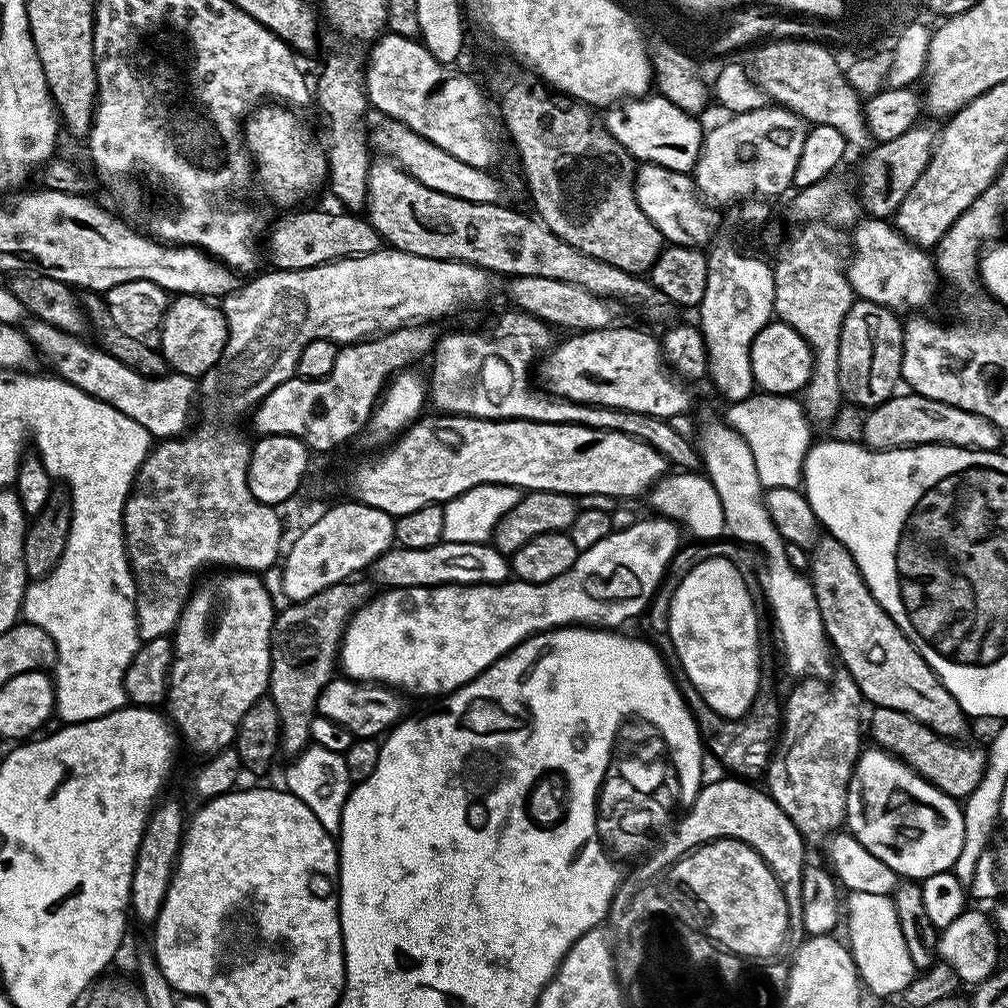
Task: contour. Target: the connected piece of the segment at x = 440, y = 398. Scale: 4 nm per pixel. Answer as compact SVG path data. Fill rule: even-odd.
M508 310L497 324L489 328L480 328L477 332L448 332L445 336L443 333L437 339L431 357L430 404L436 407L433 409L440 414L473 416L479 420L568 424L568 416L564 416L560 408L569 408L571 400L553 398L532 389L534 365L553 347L552 332L553 329L537 316Z

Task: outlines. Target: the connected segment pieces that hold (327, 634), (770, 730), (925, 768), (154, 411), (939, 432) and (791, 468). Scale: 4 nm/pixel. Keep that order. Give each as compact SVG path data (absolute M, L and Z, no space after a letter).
M345 582L330 586L312 598L305 601L289 603L281 607L275 613L272 621L272 645L270 646L270 678L268 679L267 695L274 702L280 719L280 743L279 751L288 755L288 758L295 758L309 747L312 735L310 734L310 722L316 717L316 703L318 694L334 679L334 673L338 668L338 657L340 654L340 640L344 636L344 629L352 615L368 603L373 595L371 583L354 584Z
M676 666L671 669L672 679L680 688L684 696L684 702L692 709L692 717L696 719L696 725L700 727L700 734L704 741L705 749L720 764L729 768L731 775L736 778L763 777L772 759L774 745L777 743L782 727L782 700L776 697L776 684L768 678L761 679L760 689L752 703L748 715L741 720L727 720L722 714L710 710L706 706L706 698L698 694L694 682L686 675L683 668Z
M873 707L872 711L872 740L877 748L883 748L892 756L897 756L907 768L920 775L923 780L930 782L942 794L951 796L960 802L968 797L982 781L984 768L988 757L985 749L971 748L968 744L960 744L955 739L939 736L930 726L910 718L910 714L902 714L902 710Z
M33 319L31 323L26 328L28 341L42 357L43 363L45 360L53 368L49 369L59 379L114 406L114 410L138 422L138 426L142 426L142 430L146 430L157 441L180 438L189 431L188 419L192 416L192 408L194 412L194 397L198 392L195 379L175 371L163 376L143 376L130 370L130 366L122 366L118 358L114 358L103 348L91 348L79 335L63 332L42 320Z
M897 394L871 409L864 420L863 443L874 449L910 448L917 444L949 444L955 448L971 448L974 452L995 452L1001 447L999 430L986 418L978 414L970 414L966 410L958 410L958 406L950 406L946 402L938 402L934 398L915 394Z
M753 394L731 410L731 423L754 454L754 466L758 466L761 485L765 489L800 488L804 479L804 459L814 443L813 425L803 403L795 395Z

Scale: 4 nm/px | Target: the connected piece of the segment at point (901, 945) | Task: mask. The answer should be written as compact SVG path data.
M851 893L846 900L846 928L847 924L846 943L850 959L856 963L859 983L863 987L865 984L876 996L899 997L918 970L910 962L910 950L906 950L906 938L902 938L902 926L898 926L898 914L891 896Z

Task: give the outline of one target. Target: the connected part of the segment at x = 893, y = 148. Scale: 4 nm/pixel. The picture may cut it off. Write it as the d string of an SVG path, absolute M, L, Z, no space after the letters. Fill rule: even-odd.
M916 124L913 128L896 137L894 140L877 143L873 145L864 155L865 158L860 168L860 192L858 196L860 199L861 207L866 208L865 212L869 217L873 219L887 219L895 212L901 202L905 200L906 194L913 188L914 183L921 176L922 171L929 164L929 158L932 156L932 147L935 144L936 132L928 126L922 126L922 124Z

